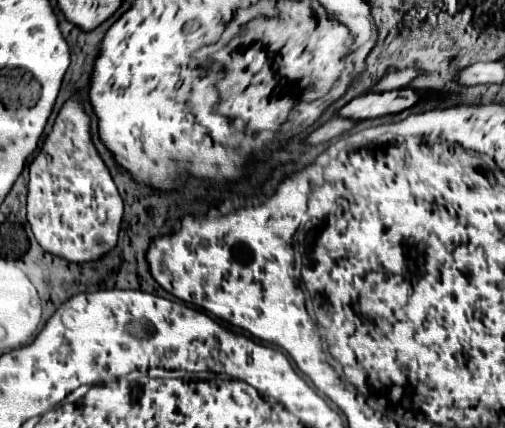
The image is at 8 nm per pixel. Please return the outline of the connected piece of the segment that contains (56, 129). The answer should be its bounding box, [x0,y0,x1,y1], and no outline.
[26,100,122,264]

